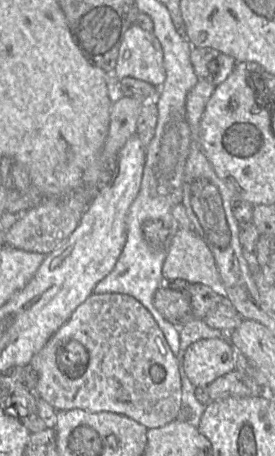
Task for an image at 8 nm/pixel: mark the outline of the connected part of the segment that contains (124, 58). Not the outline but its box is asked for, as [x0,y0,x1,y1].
[114,23,165,90]

